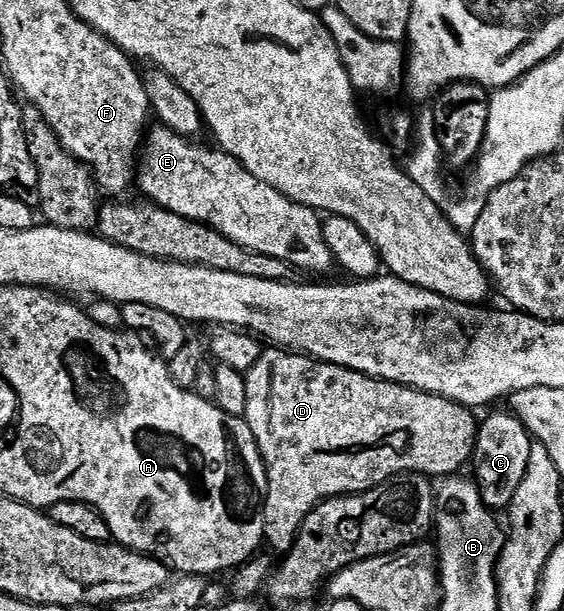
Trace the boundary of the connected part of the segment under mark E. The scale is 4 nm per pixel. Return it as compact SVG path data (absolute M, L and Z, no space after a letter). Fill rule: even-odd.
M163 124L148 128L141 152L137 158L137 187L143 191L148 202L160 205L162 209L173 211L173 215L181 215L185 219L199 221L221 235L233 239L241 247L254 253L269 255L273 259L281 259L294 270L304 269L307 273L327 273L333 269L333 258L329 251L329 243L325 243L323 221L314 209L305 207L269 187L269 183L261 183L257 175L250 173L237 159L224 153L218 147L206 149L194 140L174 133Z

